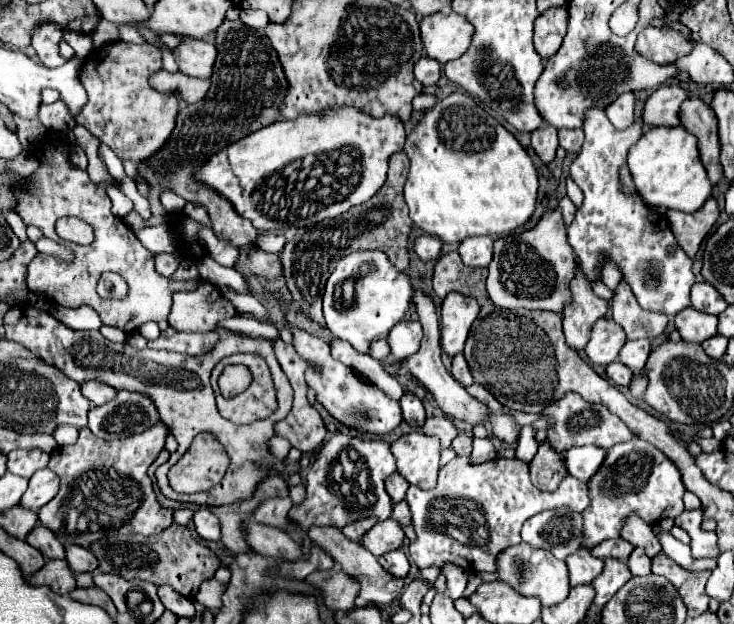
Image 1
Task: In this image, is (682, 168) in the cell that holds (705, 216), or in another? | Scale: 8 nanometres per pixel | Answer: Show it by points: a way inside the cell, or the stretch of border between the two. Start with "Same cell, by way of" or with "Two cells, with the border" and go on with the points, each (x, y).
Two cells, with the border (664, 211), (676, 210), (687, 214), (695, 213), (704, 205), (708, 197), (713, 194)

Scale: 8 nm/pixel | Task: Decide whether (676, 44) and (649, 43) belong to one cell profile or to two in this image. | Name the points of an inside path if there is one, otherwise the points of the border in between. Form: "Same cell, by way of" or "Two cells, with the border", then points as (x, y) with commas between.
Same cell, by way of (662, 41)

